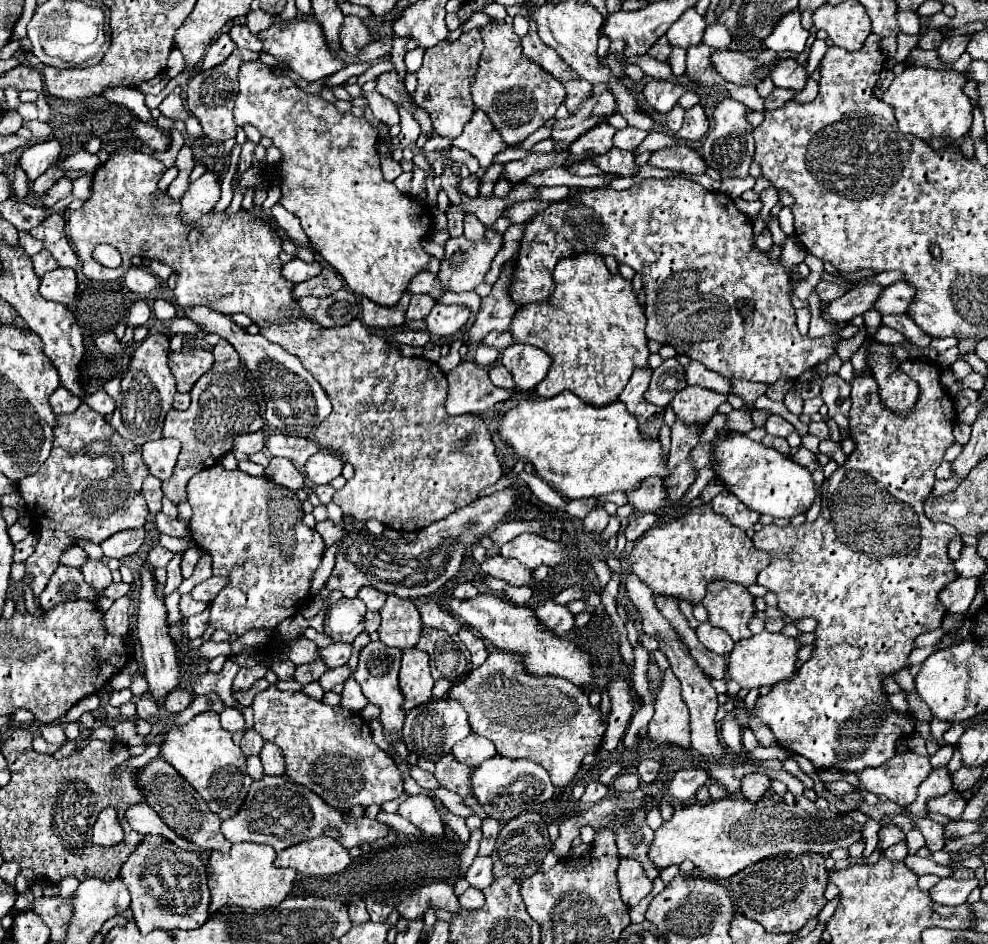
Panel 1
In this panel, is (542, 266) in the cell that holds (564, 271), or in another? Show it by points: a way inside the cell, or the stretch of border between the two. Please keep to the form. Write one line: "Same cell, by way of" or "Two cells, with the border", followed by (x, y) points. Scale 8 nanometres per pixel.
Two cells, with the border (518, 307), (535, 302), (545, 302), (551, 296), (555, 287), (552, 279), (553, 270), (561, 258), (576, 256), (583, 252), (596, 252), (604, 257)

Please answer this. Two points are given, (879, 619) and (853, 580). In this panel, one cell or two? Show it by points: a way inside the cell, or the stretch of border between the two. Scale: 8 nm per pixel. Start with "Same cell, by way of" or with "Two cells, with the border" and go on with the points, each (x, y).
Same cell, by way of (877, 618), (875, 591)

